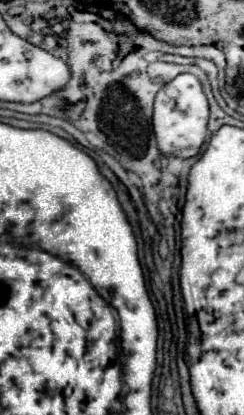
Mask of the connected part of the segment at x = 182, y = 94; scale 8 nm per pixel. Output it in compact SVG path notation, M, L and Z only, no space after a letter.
M178 75L168 85L164 85L154 101L154 115L152 125L158 141L158 149L162 155L174 155L174 157L194 157L198 155L204 137L206 137L206 125L208 125L208 101L202 91L200 81L190 75Z

